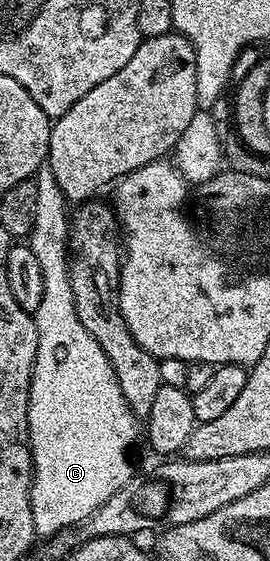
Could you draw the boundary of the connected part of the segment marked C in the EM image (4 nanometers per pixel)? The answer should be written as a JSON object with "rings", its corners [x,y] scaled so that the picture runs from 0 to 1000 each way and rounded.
{"rings":[[[170,292],[148,299],[133,324],[137,381],[126,387],[119,410],[107,419],[107,437],[122,456],[137,456],[137,463],[152,463],[152,492],[167,492],[167,520],[152,528],[152,544],[137,547],[137,556],[122,561],[130,583],[137,585],[137,635],[130,636],[130,654],[115,672],[107,734],[100,740],[107,742],[107,784],[115,786],[115,904],[122,906],[122,934],[130,936],[133,954],[148,961],[181,963],[200,952],[289,939],[341,913],[359,906],[374,906],[374,898],[389,898],[389,891],[404,891],[404,884],[419,884],[419,877],[433,877],[433,870],[448,870],[485,854],[493,848],[493,836],[485,838],[485,793],[500,788],[507,747],[478,727],[463,706],[448,706],[448,684],[433,684],[433,670],[419,663],[389,627],[374,627],[374,613],[359,613],[359,606],[344,606],[344,599],[330,599],[330,592],[315,592],[315,578],[300,578],[300,570],[285,570],[285,549],[270,542],[270,513],[263,512],[256,485],[248,483],[256,472],[256,362],[248,351],[226,342],[189,298]]]}

